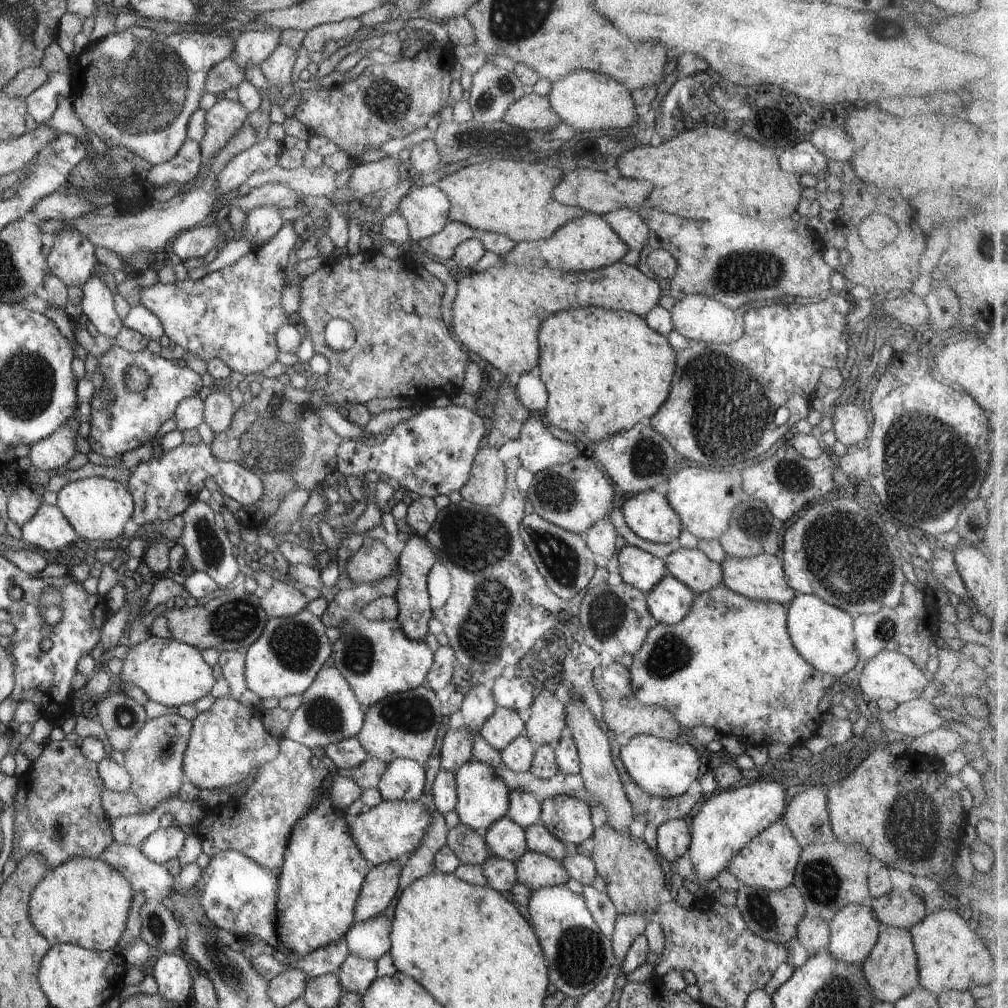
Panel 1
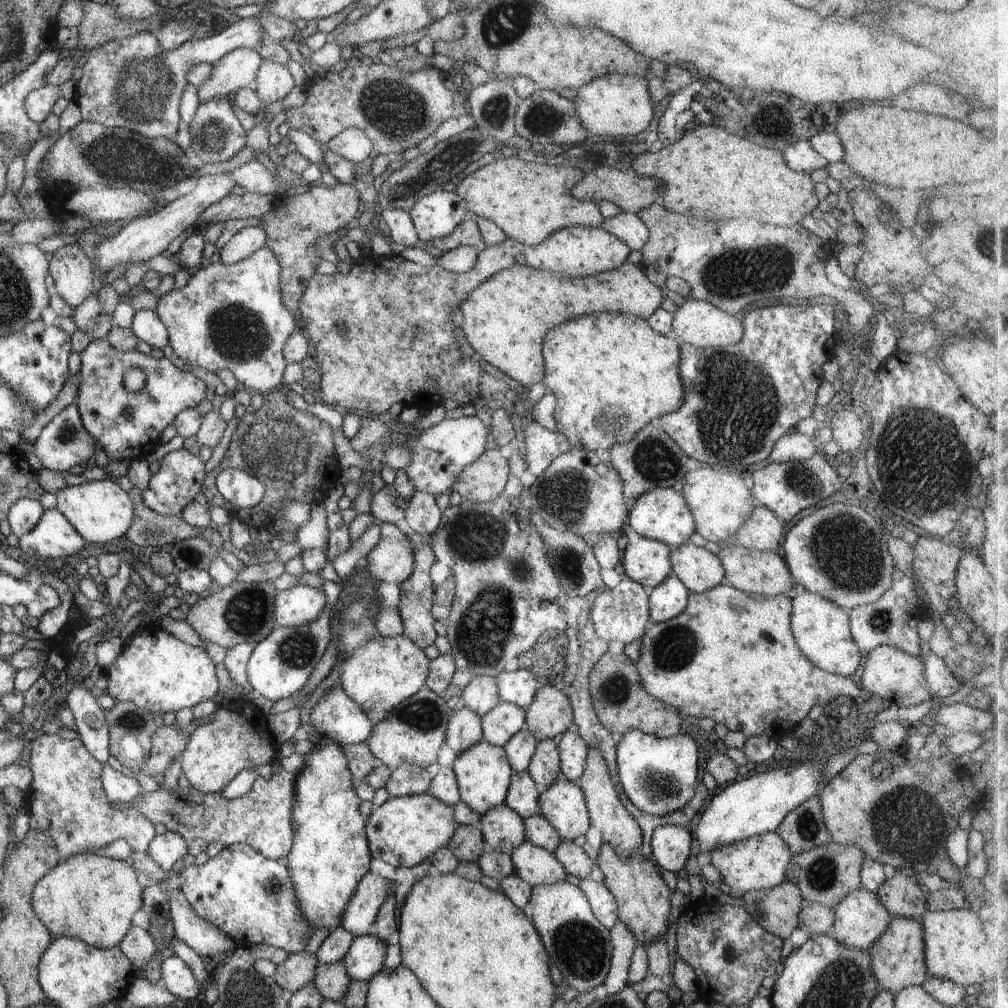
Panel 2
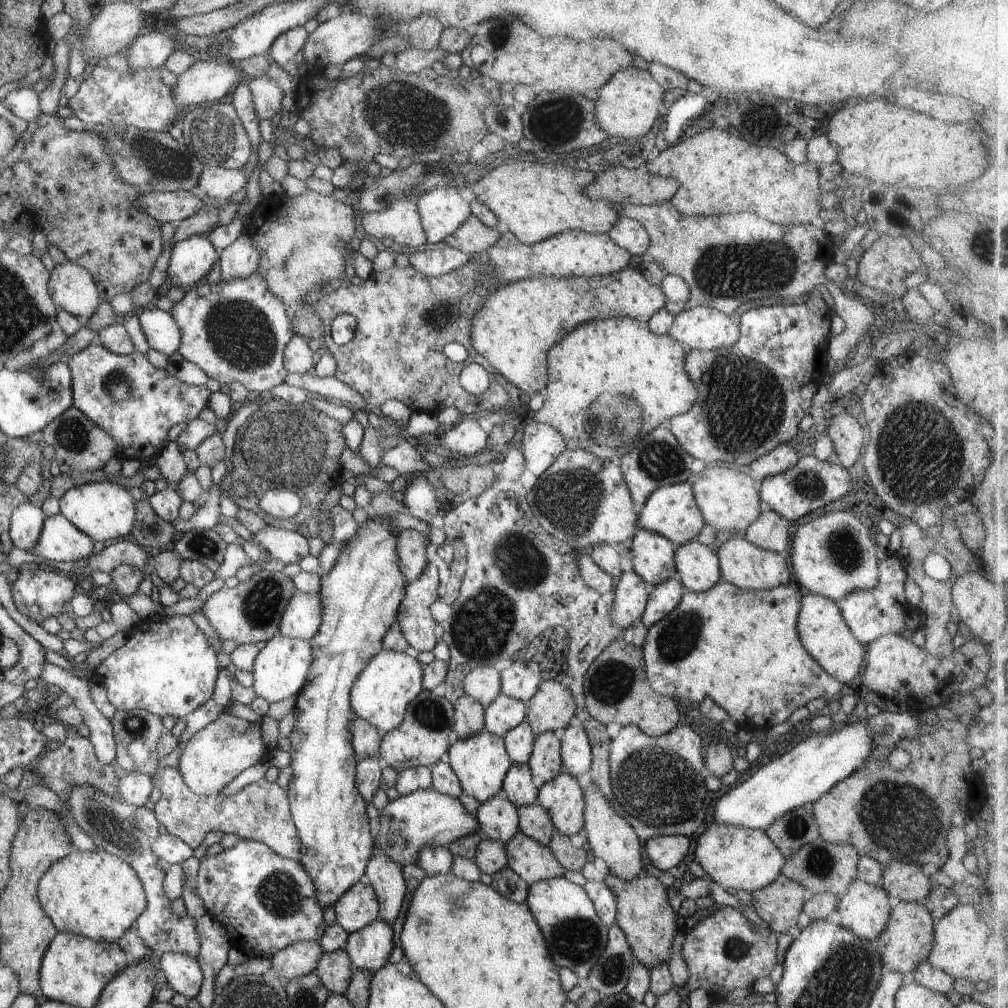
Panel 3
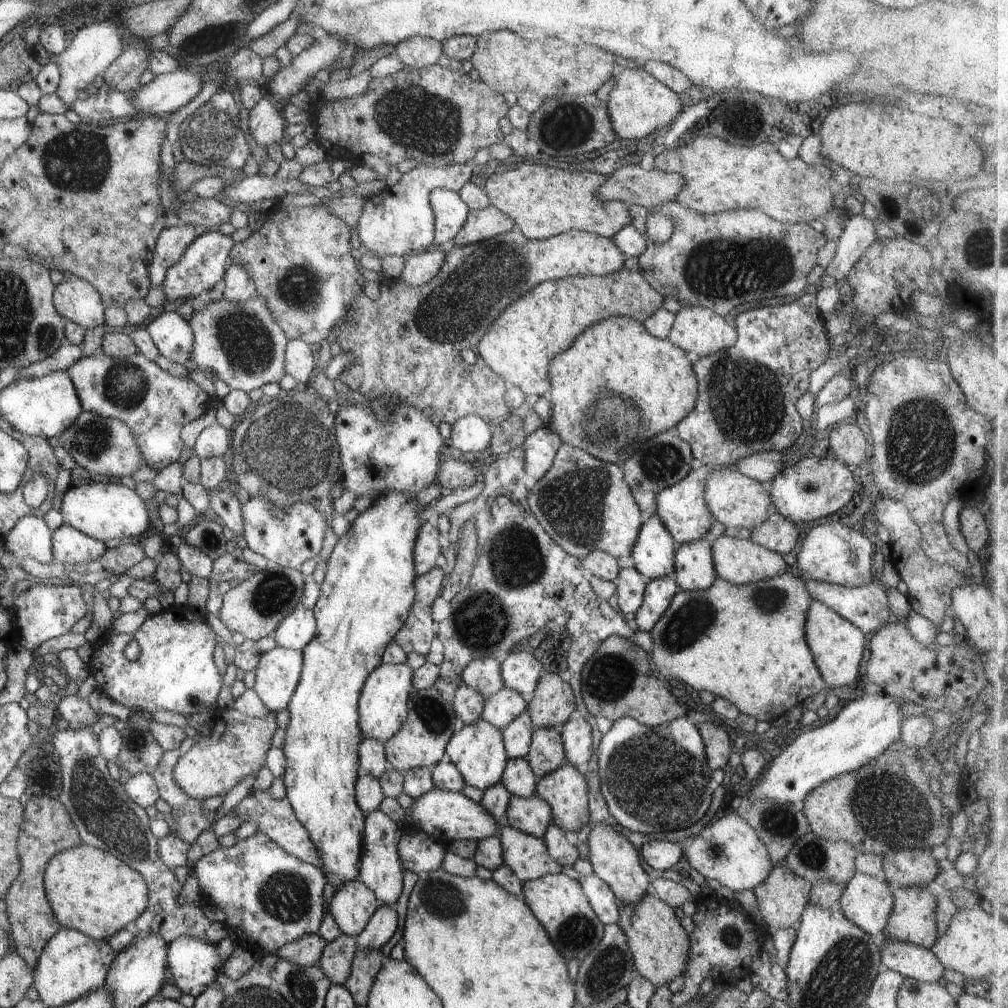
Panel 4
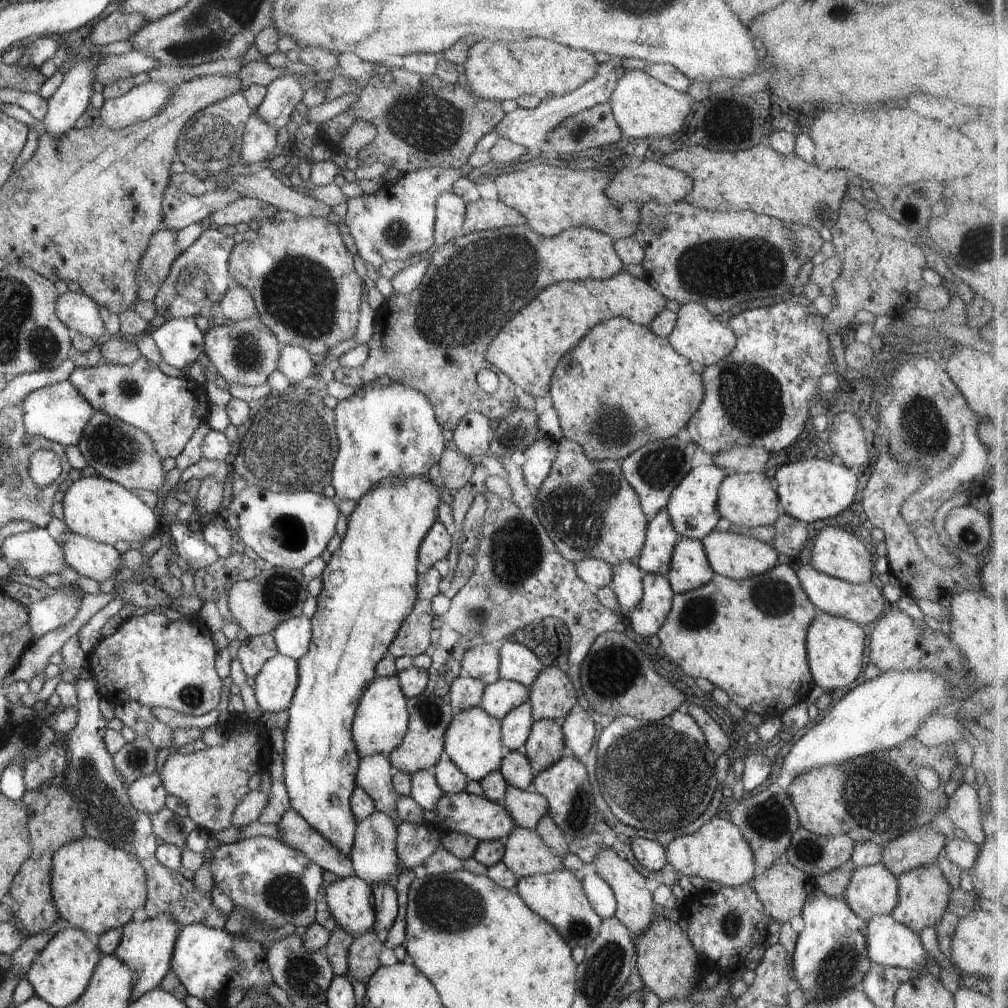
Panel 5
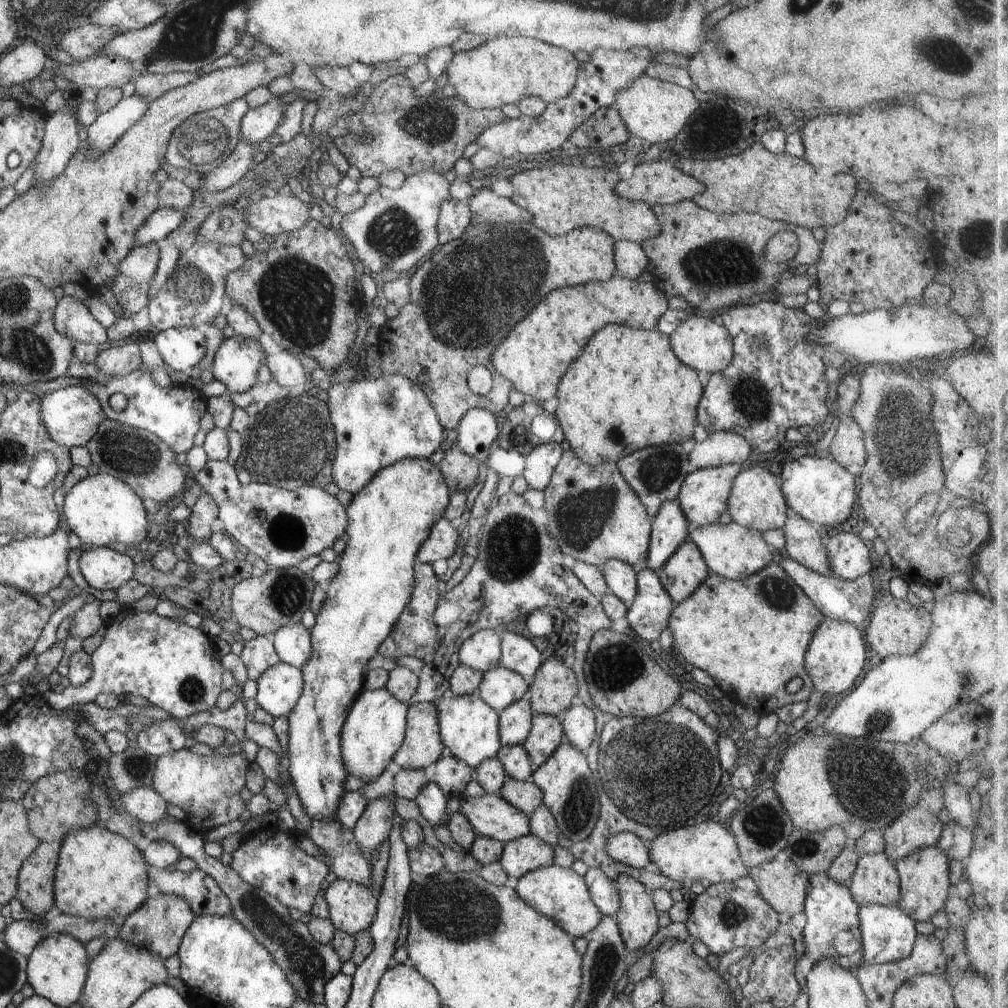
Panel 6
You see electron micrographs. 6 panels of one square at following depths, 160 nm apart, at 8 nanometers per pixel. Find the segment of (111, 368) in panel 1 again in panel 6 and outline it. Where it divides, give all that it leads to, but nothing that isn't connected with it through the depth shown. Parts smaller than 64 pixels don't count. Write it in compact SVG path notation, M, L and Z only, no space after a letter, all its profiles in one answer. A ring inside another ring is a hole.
M142 364L136 371L123 377L106 377L99 375L96 379L84 380L88 387L101 401L106 418L120 424L150 431L177 454L188 452L201 438L201 418L207 411L207 397L201 391L188 389L183 384L171 383L167 388L156 385L150 377L151 369ZM112 394L124 394L127 405L123 410L116 411L110 407L108 399Z

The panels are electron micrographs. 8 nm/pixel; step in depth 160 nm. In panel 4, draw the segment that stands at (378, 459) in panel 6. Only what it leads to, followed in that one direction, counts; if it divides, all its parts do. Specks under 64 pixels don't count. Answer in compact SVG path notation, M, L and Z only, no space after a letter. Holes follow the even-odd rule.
M390 400L383 402L388 418L378 420L370 406L341 404L335 415L334 434L339 448L338 472L343 492L333 502L335 514L345 515L357 498L382 493L385 487L412 495L437 482L439 464L449 443L440 435L423 410L413 404Z

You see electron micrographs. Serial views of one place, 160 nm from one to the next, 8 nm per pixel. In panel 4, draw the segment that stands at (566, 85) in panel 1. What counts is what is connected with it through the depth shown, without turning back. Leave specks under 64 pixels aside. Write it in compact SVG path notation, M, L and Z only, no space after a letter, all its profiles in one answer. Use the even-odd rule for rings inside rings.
M620 68L615 71L614 86L608 95L607 109L618 138L640 140L650 136L658 127L672 124L684 110L679 94L656 80L643 68Z

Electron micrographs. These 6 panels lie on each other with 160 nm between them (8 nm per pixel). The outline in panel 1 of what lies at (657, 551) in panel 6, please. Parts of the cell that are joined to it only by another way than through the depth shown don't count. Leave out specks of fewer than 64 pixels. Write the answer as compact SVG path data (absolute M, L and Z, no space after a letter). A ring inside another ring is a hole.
M629 544L621 548L618 560L623 582L645 593L649 593L668 574L662 559Z

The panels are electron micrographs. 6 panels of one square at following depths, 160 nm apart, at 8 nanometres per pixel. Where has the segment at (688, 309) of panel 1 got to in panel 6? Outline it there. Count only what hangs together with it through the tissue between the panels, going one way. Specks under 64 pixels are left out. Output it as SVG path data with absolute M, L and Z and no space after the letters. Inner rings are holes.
M694 312L678 325L669 337L672 350L678 360L697 372L706 372L708 375L722 372L730 366L733 359L733 338L728 329L724 325L719 326L714 323L712 319L697 316Z

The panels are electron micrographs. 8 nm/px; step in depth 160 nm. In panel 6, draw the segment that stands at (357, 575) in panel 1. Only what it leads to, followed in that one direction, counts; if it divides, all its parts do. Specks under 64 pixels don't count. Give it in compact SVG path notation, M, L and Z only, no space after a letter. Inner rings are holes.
M445 516L440 517L430 529L430 534L417 552L417 562L435 565L454 554L460 532Z

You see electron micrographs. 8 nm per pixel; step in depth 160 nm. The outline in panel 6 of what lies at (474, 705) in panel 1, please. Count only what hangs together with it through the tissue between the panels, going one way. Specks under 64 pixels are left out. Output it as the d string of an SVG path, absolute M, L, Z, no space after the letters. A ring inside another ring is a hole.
M480 629L467 638L459 648L462 665L481 670L483 674L499 665L501 635L496 629Z

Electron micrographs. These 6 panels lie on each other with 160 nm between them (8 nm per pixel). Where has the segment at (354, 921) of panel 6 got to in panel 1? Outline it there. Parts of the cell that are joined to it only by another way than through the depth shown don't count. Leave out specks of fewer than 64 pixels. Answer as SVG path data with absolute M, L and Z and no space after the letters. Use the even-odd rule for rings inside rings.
M403 856L399 861L382 863L370 869L356 899L354 907L356 923L363 923L382 915L388 908L394 896L398 894L400 871L407 860L408 856Z

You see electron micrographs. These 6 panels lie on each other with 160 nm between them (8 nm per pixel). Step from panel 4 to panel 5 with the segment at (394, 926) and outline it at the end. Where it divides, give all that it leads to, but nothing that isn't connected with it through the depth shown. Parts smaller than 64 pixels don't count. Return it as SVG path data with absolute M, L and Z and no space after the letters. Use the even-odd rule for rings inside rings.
M371 884L374 892L374 907L376 923L372 931L383 936L390 928L394 926L394 922L398 914L397 892L394 885L390 884Z

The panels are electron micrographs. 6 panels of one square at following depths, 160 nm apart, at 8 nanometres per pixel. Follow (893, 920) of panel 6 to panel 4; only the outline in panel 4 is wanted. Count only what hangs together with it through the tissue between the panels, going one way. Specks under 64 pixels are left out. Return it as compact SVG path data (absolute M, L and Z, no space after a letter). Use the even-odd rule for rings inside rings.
M884 940L880 944L880 952L882 969L898 972L905 978L920 982L938 982L944 974L945 968L938 958L931 950L922 946Z

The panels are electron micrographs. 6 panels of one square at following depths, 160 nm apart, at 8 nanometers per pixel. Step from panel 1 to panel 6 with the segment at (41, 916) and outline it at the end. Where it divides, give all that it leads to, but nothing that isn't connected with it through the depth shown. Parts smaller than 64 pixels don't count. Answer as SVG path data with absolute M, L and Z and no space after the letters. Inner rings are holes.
M94 825L88 828L75 828L65 836L60 848L60 858L57 860L56 881L53 888L56 891L55 912L74 915L86 920L112 919L122 924L125 918L132 915L138 907L147 902L148 898L148 866L144 862L140 850L121 834L110 829Z

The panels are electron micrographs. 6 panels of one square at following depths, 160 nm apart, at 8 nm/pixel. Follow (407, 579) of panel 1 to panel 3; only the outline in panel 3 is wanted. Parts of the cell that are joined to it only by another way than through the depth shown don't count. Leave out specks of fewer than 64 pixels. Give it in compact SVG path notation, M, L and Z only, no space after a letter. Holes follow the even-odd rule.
M428 562L422 576L407 583L404 588L397 624L408 645L418 653L432 651L438 643L434 634L438 623L432 617L430 606L439 600L439 585L438 568Z

